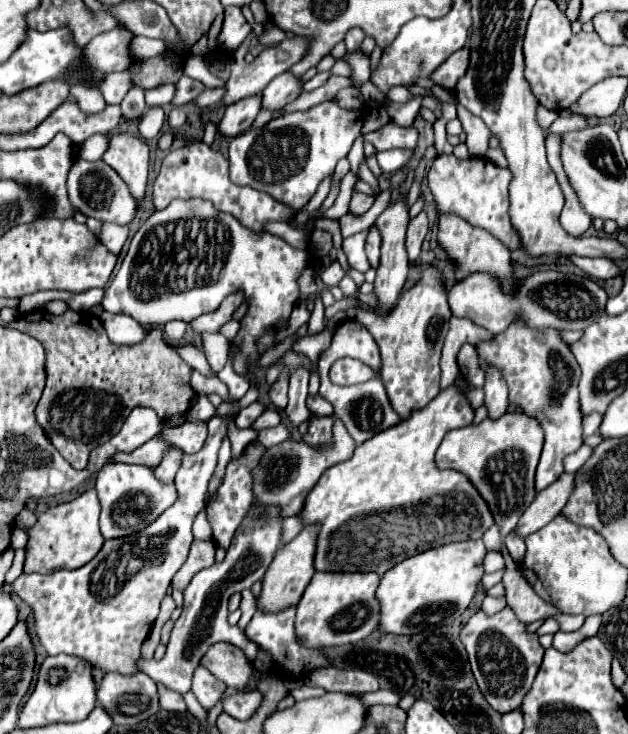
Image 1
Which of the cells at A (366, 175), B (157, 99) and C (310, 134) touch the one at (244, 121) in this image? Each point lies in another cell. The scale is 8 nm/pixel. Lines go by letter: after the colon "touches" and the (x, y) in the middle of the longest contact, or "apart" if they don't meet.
A: apart
B: apart
C: touches (240, 134)

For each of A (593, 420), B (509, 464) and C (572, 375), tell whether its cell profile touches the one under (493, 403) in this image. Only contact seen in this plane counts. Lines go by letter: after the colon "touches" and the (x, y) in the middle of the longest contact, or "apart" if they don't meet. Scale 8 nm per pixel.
A: apart
B: touches (498, 418)
C: touches (503, 380)

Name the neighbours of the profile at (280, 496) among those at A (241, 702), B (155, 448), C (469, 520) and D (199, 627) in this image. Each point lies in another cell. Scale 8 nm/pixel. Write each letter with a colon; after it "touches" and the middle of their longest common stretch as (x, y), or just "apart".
A: apart
B: apart
C: touches (322, 474)
D: touches (271, 505)

